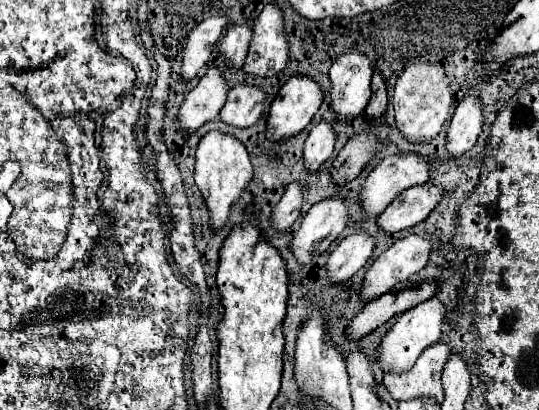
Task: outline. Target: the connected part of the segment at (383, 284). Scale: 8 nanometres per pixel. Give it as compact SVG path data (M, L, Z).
M421 235L401 237L373 261L365 275L361 297L365 301L371 301L391 291L395 285L421 271L427 265L429 255L431 241L425 241Z

